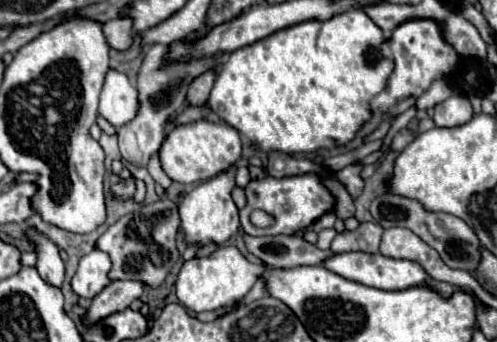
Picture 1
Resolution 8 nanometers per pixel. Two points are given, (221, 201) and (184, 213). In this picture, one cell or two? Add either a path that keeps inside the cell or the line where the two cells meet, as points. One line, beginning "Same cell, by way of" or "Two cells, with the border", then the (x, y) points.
Same cell, by way of (203, 204)

